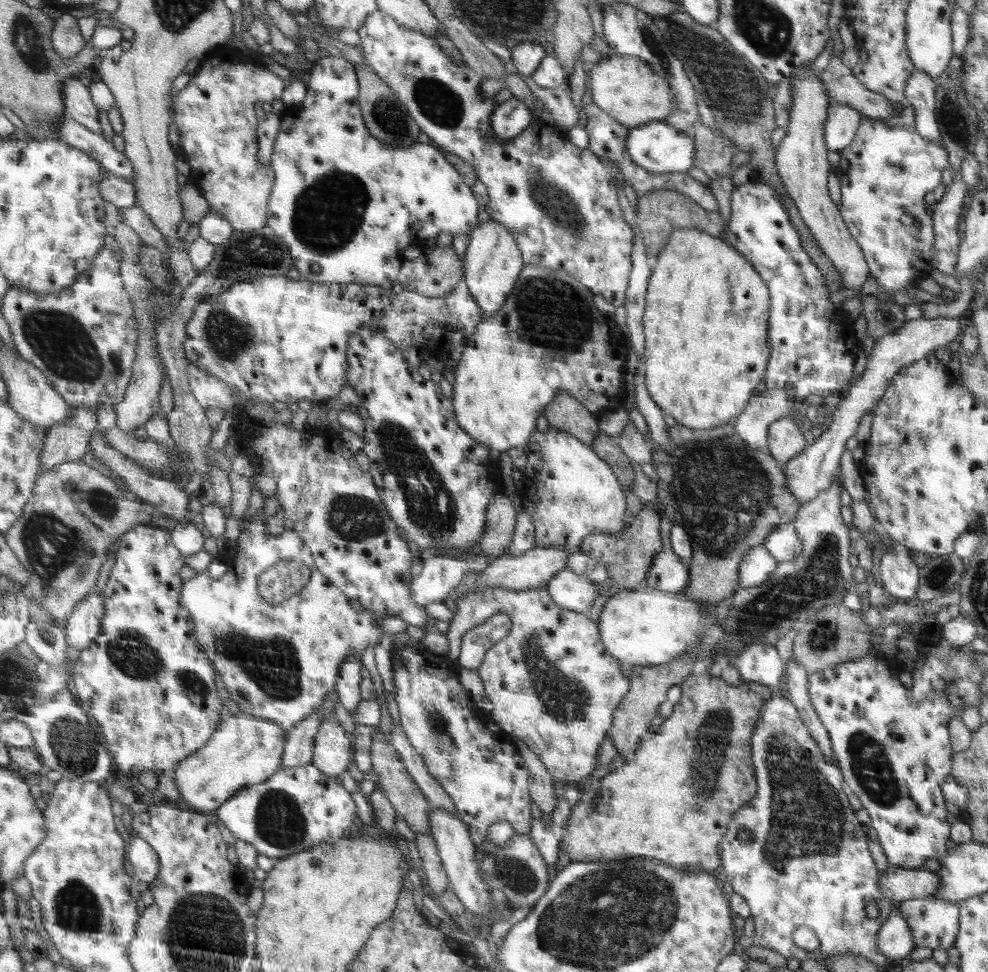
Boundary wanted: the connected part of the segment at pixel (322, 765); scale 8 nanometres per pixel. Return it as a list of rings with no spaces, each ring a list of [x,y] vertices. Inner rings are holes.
[[[334,716],[324,720],[318,730],[311,764],[328,774],[330,779],[336,780],[337,776],[342,778],[342,772],[350,760],[350,740],[346,738],[344,728]]]

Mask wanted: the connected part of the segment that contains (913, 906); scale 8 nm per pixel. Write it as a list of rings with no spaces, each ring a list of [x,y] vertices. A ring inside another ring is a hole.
[[[937,897],[915,898],[906,900],[899,906],[902,918],[911,928],[913,941],[920,948],[944,948],[947,950],[955,944],[960,932],[960,905]]]

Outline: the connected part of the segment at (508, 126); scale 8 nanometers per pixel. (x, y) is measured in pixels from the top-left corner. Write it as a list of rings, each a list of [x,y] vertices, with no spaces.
[[[513,96],[493,110],[493,134],[499,143],[509,143],[509,140],[516,138],[531,120],[531,113],[526,104]]]

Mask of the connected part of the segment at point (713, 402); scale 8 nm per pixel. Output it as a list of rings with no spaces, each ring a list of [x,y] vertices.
[[[682,228],[675,230],[669,238],[669,243],[662,250],[660,256],[652,261],[653,270],[648,282],[645,297],[645,310],[643,313],[643,333],[645,336],[644,360],[645,360],[645,386],[650,398],[662,409],[676,420],[677,424],[682,424],[686,428],[704,430],[716,428],[733,422],[735,418],[744,412],[744,406],[749,404],[750,396],[754,388],[760,384],[762,374],[768,364],[771,344],[766,334],[768,330],[768,320],[770,316],[770,294],[764,281],[760,279],[758,272],[740,256],[740,251],[732,247],[724,238],[714,237],[705,231],[692,228]]]

